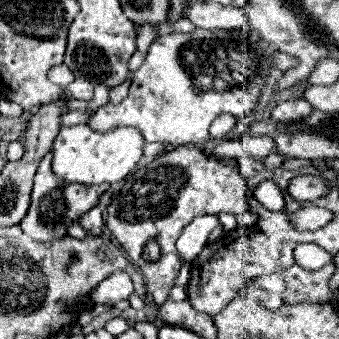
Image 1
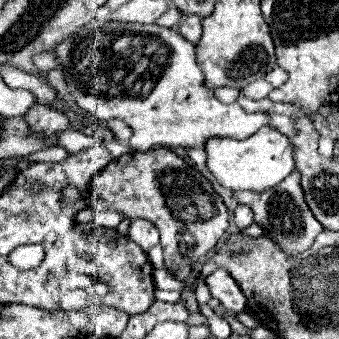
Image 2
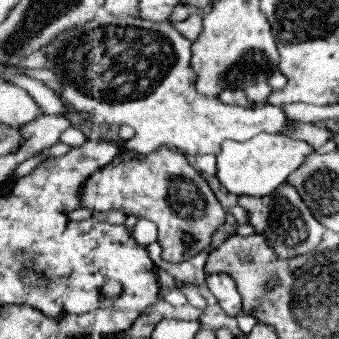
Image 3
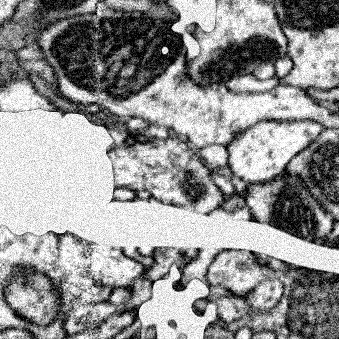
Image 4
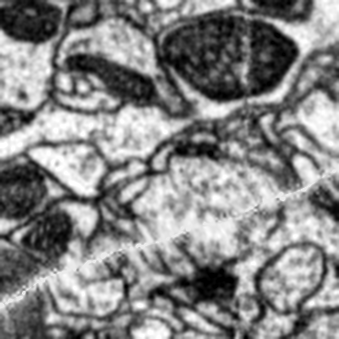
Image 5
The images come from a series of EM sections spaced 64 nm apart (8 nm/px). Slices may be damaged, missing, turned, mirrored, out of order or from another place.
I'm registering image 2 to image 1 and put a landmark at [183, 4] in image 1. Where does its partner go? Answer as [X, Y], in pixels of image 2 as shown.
[155, 4]

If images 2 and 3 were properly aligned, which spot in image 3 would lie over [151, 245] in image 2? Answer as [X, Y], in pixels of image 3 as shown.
[151, 245]

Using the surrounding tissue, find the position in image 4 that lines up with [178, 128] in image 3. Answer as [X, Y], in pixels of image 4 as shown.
[181, 117]

